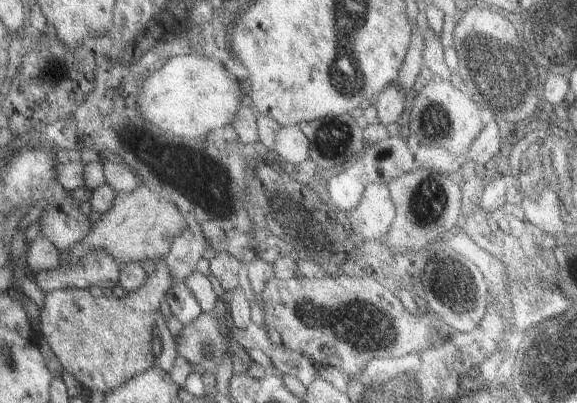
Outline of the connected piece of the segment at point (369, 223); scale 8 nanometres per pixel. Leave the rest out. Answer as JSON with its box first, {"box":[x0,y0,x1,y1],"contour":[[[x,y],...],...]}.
{"box":[350,183,394,239],"contour":[[[368,183],[358,205],[350,211],[352,233],[362,239],[378,239],[386,235],[394,217],[387,186]]]}

